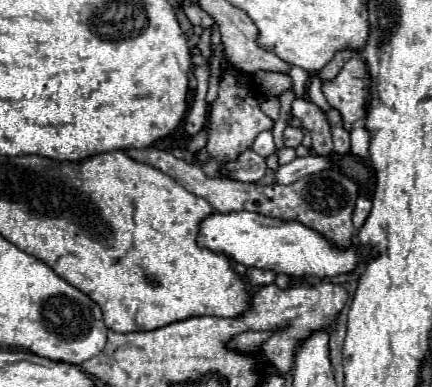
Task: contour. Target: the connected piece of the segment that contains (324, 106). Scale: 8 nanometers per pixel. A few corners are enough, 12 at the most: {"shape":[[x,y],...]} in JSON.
{"shape":[[319,77],[311,80],[308,90],[310,101],[322,111],[331,106],[326,101]]}

